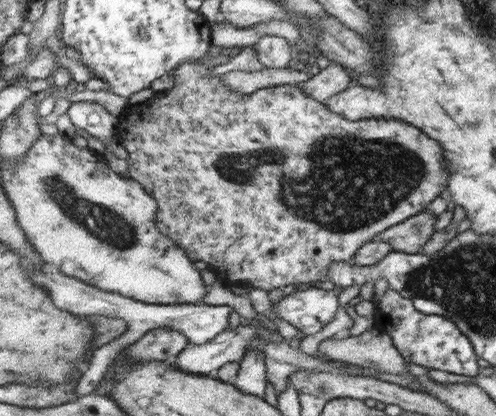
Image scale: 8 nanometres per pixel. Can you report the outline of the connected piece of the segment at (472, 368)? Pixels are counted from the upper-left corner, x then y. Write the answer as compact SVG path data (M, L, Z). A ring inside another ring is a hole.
M387 288L375 304L373 327L385 332L392 341L393 347L402 356L405 363L419 364L427 369L443 370L451 374L477 375L477 364L473 354L473 344L458 330L457 324L450 319L431 314L422 314L413 306L413 300L397 295Z

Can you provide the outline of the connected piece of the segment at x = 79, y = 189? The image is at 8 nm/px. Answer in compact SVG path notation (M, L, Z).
M60 132L56 135L42 134L30 152L26 154L24 160L18 160L18 162L4 162L4 160L1 160L2 185L4 186L10 201L16 208L18 221L26 232L30 243L39 250L39 254L45 258L45 262L53 262L53 264L59 266L67 276L81 278L81 280L87 282L87 284L95 284L100 290L117 292L127 298L148 304L202 304L203 298L207 296L209 287L203 284L201 274L199 274L200 271L193 265L194 260L187 254L187 251L183 247L180 247L169 235L163 233L158 227L158 222L156 222L158 202L156 201L156 198L151 196L144 189L141 182L131 180L129 174L126 173L123 176L119 176L119 174L115 174L111 168L109 168L109 170L107 170L105 166L99 168L101 162L103 162L103 158L99 156L99 153L93 154L93 152L89 152L87 148L75 146L71 138L65 138L63 133Z

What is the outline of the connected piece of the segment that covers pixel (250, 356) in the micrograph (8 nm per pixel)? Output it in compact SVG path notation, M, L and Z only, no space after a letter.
M248 350L239 364L240 368L232 383L247 394L265 396L269 383L266 354L262 350Z

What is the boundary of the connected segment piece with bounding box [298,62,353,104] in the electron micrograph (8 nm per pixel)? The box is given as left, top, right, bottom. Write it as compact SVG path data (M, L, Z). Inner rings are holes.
M330 62L325 68L313 70L312 78L298 86L303 92L326 104L329 98L350 88L352 84L351 74L344 65Z

